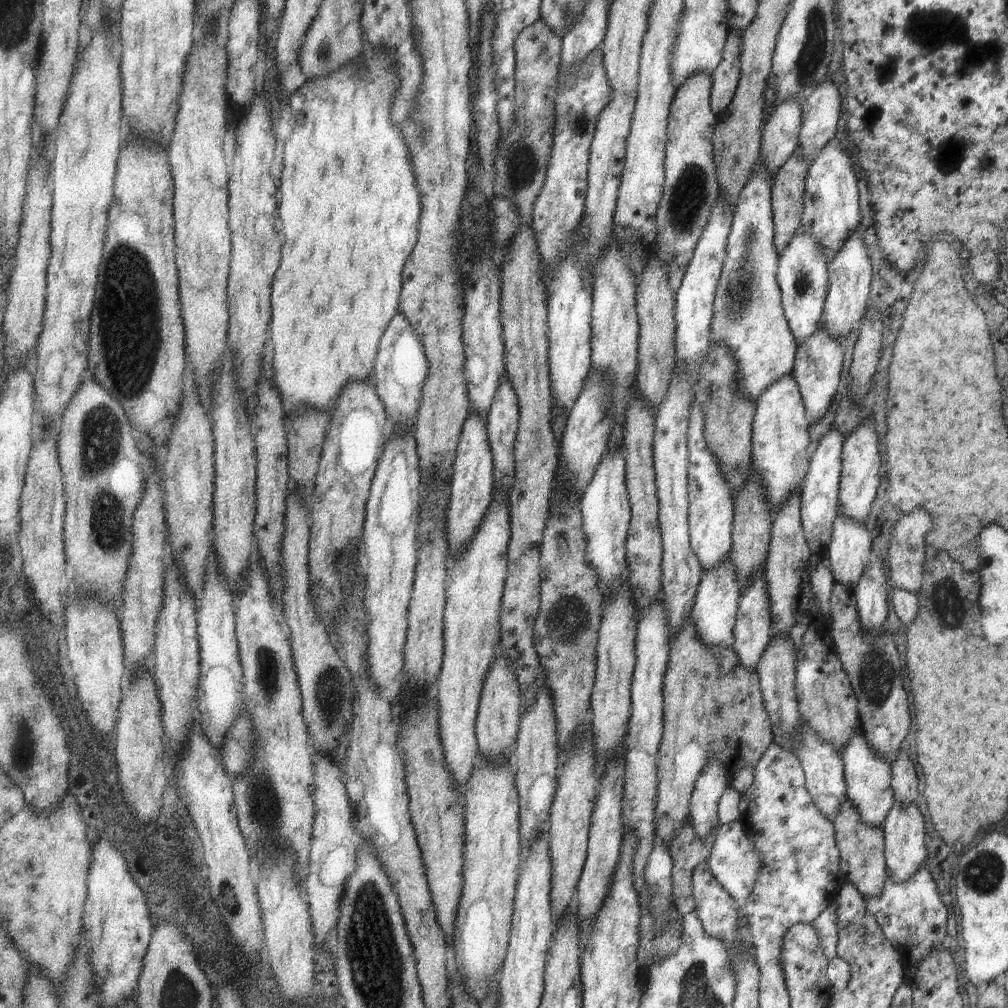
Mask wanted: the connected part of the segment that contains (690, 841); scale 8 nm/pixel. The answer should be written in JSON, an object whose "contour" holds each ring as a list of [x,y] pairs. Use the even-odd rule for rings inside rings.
{"contour":[[[691,820],[676,833],[670,844],[670,853],[674,860],[672,874],[673,902],[681,916],[693,913],[696,907],[694,899],[694,872],[698,864],[705,863],[714,846],[716,828],[707,836],[699,839]]]}

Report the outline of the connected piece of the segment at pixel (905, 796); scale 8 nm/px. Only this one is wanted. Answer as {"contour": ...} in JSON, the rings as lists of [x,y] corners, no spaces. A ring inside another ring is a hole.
{"contour":[[[902,745],[898,757],[890,764],[890,785],[894,802],[908,805],[918,797],[917,778],[913,764],[909,762],[906,745]]]}

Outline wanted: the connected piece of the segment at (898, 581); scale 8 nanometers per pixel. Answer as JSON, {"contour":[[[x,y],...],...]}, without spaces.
{"contour":[[[917,508],[915,512],[899,516],[893,525],[891,536],[887,543],[887,556],[884,560],[887,576],[891,578],[893,586],[906,590],[910,593],[921,592],[922,584],[922,566],[924,561],[924,538],[930,531],[931,520],[925,510]]]}

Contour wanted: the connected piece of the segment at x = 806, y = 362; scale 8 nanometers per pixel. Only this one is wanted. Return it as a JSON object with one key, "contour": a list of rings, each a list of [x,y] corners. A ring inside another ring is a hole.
{"contour":[[[820,326],[795,349],[795,360],[790,373],[798,386],[809,425],[825,414],[831,398],[837,392],[843,349],[843,341],[832,339],[826,329],[821,329]]]}

